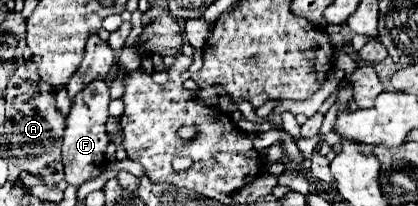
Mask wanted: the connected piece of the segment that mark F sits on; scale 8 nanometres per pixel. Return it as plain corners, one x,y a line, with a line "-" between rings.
96,79
90,83
84,91
80,91
72,103
72,111
66,119
66,131
62,139
62,161
64,161
64,173
66,181
74,187
80,187
82,183
96,179
104,167
106,167
106,147
110,143
106,133
106,119
108,119
108,81

